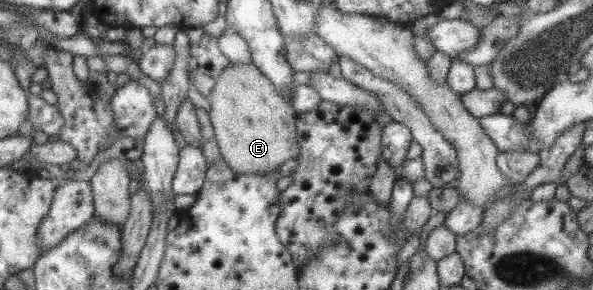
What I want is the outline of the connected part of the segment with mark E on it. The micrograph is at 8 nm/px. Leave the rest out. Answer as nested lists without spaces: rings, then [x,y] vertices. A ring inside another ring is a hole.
[[[251,62],[250,64],[229,63],[216,79],[210,94],[206,96],[210,104],[207,112],[213,136],[221,159],[228,169],[239,175],[262,175],[278,169],[286,160],[298,154],[295,115],[291,103],[286,101],[275,86]]]

